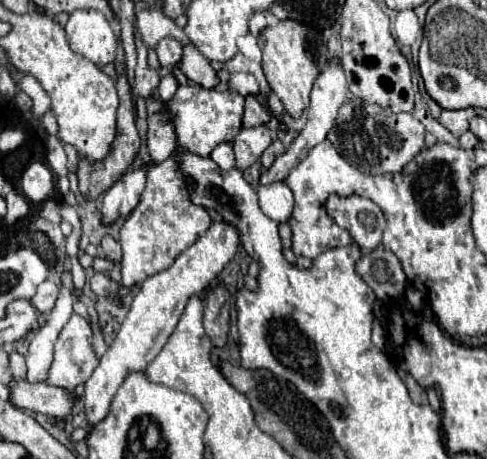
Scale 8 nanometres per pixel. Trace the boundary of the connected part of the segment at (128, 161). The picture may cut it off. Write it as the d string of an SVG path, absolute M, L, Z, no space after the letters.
M116 65L116 71L118 71L116 87L118 87L118 93L120 93L120 107L118 107L118 135L116 135L116 139L112 143L112 153L106 159L98 161L98 163L90 163L86 159L80 159L80 163L78 163L80 193L88 201L98 199L106 189L110 189L130 169L130 165L134 163L134 159L138 155L138 149L140 149L140 137L138 137L135 124L136 115L135 111L132 111L132 93L130 93L130 87L128 87L128 81L126 81L124 65Z

